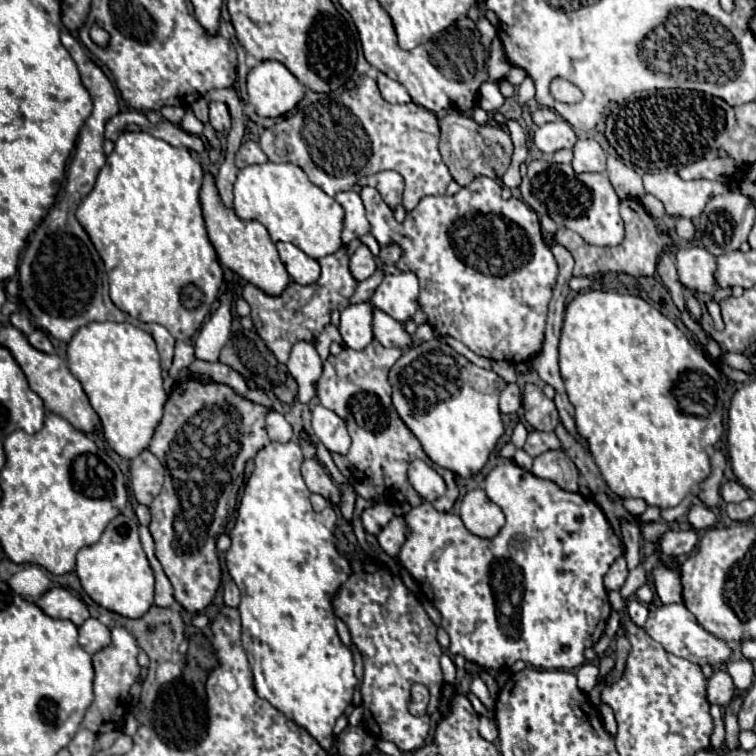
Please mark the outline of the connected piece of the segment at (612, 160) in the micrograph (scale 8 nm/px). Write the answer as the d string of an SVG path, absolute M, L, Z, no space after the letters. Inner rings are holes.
M611 150L609 160L607 160L607 170L605 170L613 190L617 192L619 198L645 198L645 190L641 186L641 176L623 164L623 160Z

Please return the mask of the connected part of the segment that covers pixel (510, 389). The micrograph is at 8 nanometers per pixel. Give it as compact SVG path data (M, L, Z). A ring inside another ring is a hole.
M509 384L503 392L501 392L501 400L499 400L499 408L501 412L517 412L521 408L521 390L517 384Z

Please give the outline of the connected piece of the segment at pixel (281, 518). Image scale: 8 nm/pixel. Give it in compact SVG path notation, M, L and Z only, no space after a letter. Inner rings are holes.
M271 442L269 446L259 450L259 454L255 456L255 472L251 474L251 478L245 486L245 492L243 492L243 498L241 498L241 504L239 504L239 510L237 510L237 522L235 522L235 528L231 530L231 548L227 550L225 560L227 560L227 570L229 570L231 578L235 580L237 588L241 590L241 604L239 604L241 640L243 640L243 648L245 648L245 654L249 658L253 676L255 676L257 694L261 698L269 700L279 712L283 712L297 726L305 728L321 744L321 748L331 750L331 746L333 746L333 726L335 726L337 718L349 706L349 702L353 698L355 684L357 684L357 678L353 674L353 656L351 656L351 650L339 640L339 634L337 634L337 628L335 628L335 612L333 612L333 604L331 604L333 592L337 592L339 586L349 578L351 566L349 566L349 560L345 560L345 556L335 546L333 530L335 530L337 514L335 514L334 509L327 507L322 512L317 513L311 508L311 502L309 502L311 492L307 490L307 486L303 482L301 462L303 462L303 454L301 454L301 448L295 442L287 442L287 444Z

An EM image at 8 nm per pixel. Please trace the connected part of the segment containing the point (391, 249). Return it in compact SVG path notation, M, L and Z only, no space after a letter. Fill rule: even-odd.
M387 244L387 246L381 246L381 262L391 266L391 264L397 264L399 258L403 256L403 248L399 244Z

